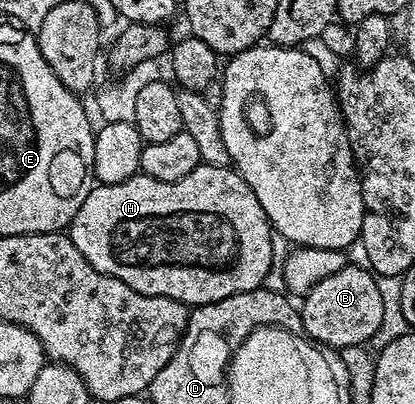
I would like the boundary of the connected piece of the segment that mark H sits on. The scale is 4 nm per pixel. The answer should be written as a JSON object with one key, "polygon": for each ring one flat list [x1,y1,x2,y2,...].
{"polygon":[[204,162,191,173,187,173,187,177,174,183,164,183,158,179,152,179,150,175,138,173,122,183,102,183,94,186,89,192,87,201,79,205,79,213,75,213,75,217,69,222,67,228,69,240,73,242,75,249,79,249,79,253,87,257,89,264,99,269,104,275,115,277,144,295,166,295,168,299,178,299,186,305,221,302,240,291,260,288,268,271,274,265,271,243,273,231,267,213,263,213,263,205,259,205,259,197,255,197,255,193,247,185,244,177,232,166,214,167]]}

